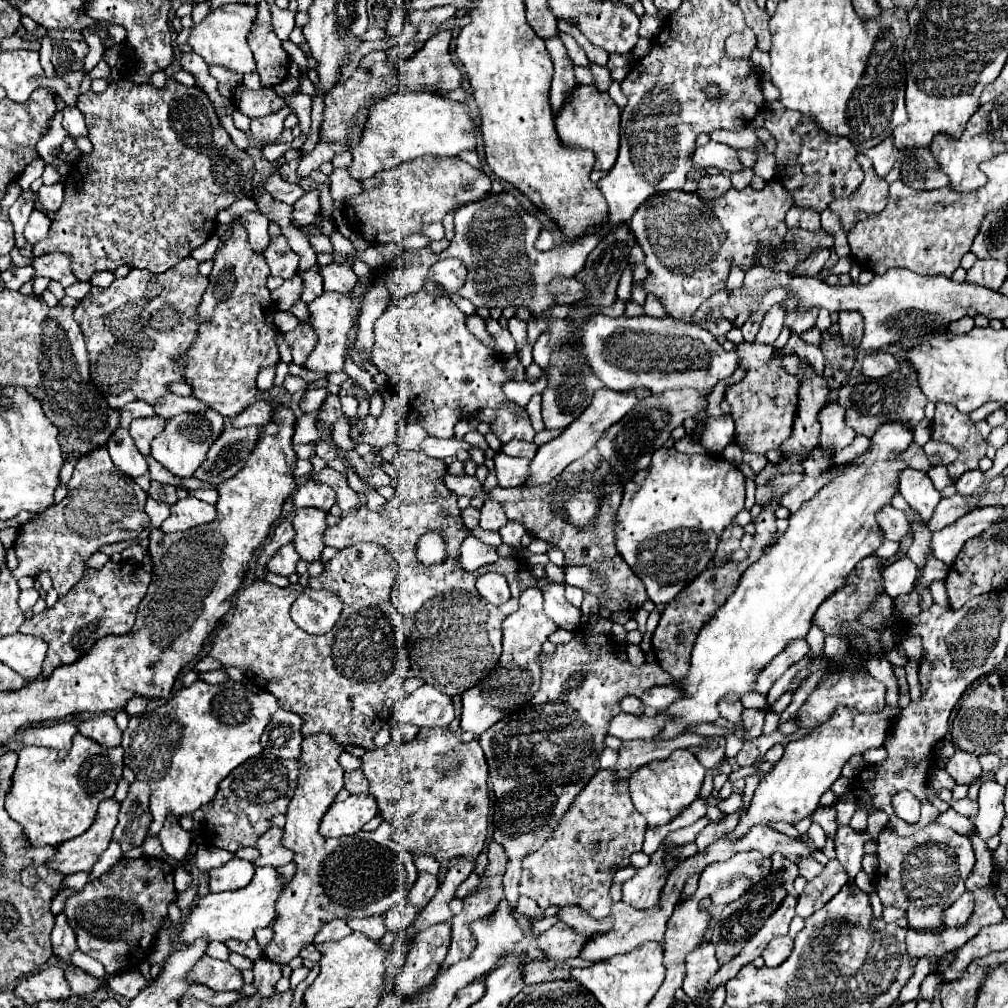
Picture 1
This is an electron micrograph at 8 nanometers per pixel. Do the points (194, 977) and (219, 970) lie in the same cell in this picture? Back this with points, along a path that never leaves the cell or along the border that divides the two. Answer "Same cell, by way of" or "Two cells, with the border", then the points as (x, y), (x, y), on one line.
Same cell, by way of (212, 962)

